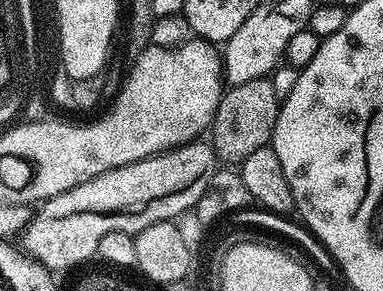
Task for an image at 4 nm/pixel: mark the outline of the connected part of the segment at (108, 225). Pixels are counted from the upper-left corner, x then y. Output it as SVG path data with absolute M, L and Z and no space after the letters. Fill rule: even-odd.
M194 140L186 142L184 146L177 146L174 150L166 150L164 154L152 154L149 158L103 172L40 203L23 231L23 249L29 257L37 259L50 272L69 270L72 266L87 261L89 257L92 259L99 248L99 240L107 232L127 232L135 236L151 224L177 220L184 210L192 211L218 166L219 159L214 154L212 145L205 140Z

